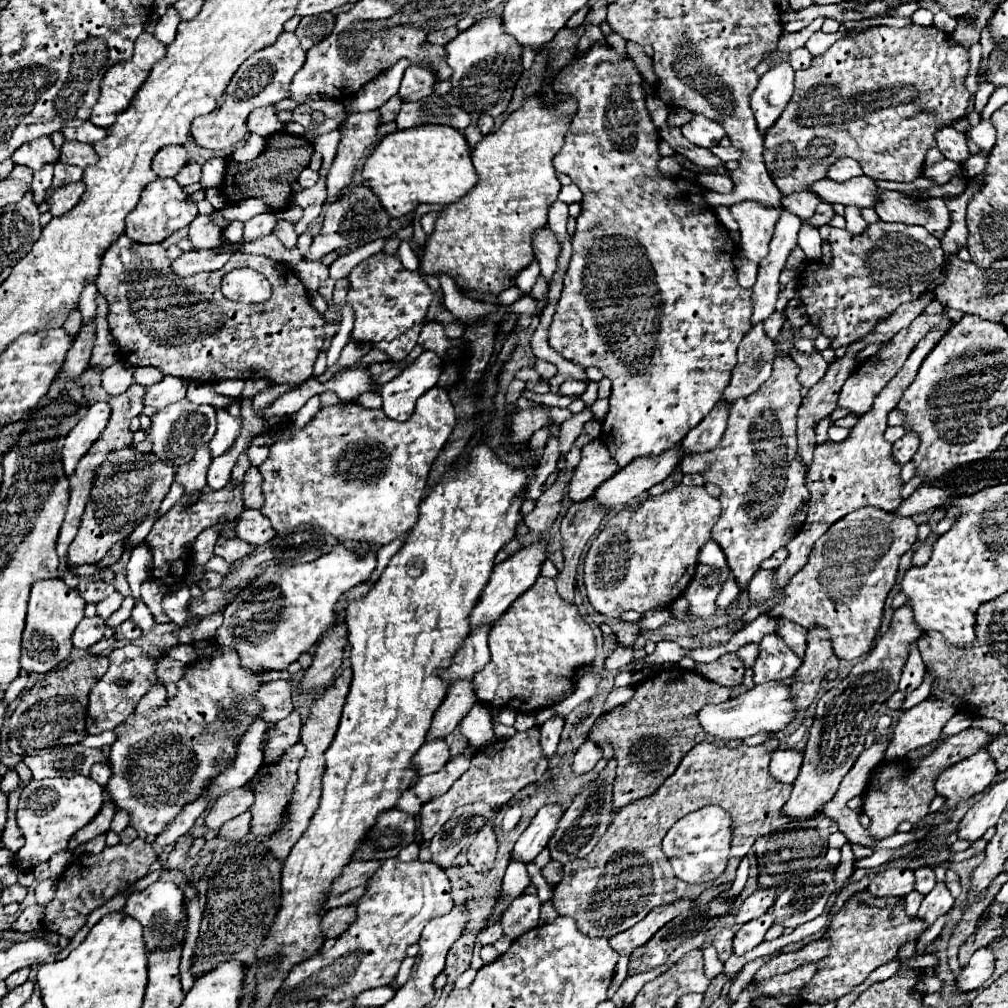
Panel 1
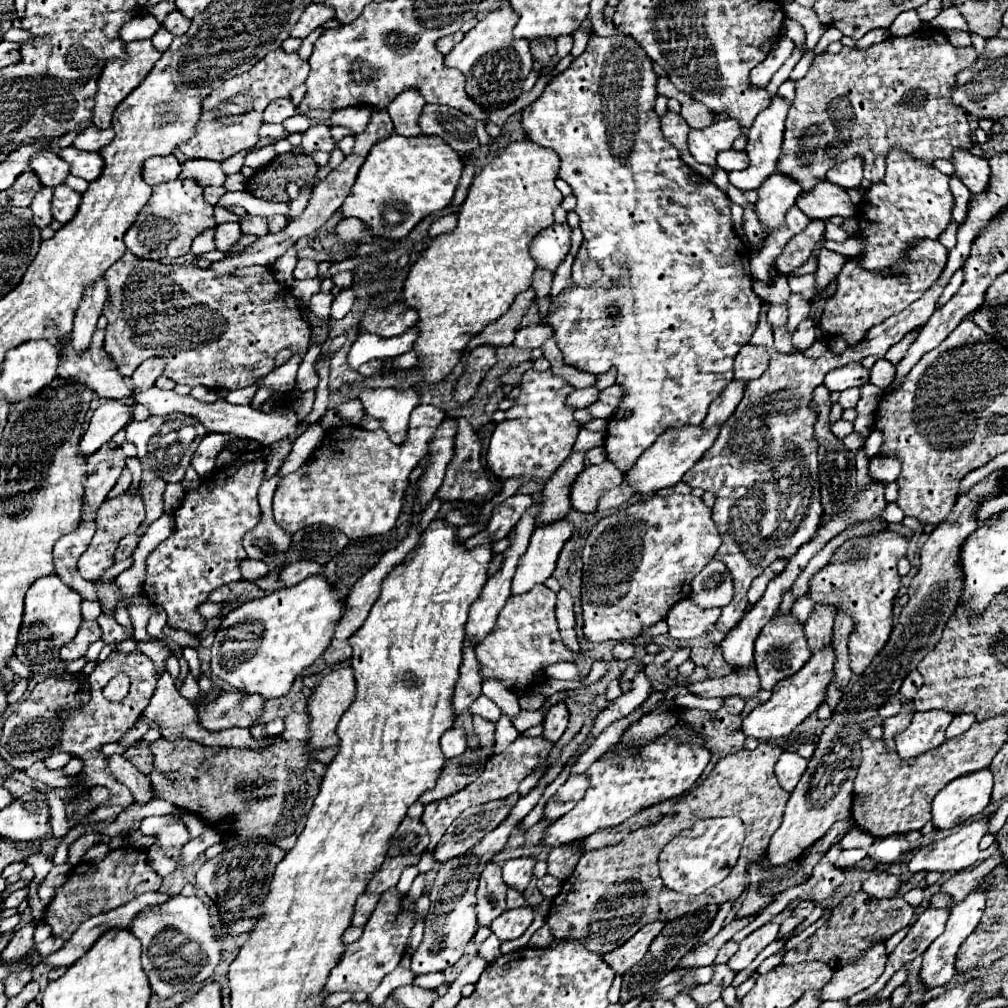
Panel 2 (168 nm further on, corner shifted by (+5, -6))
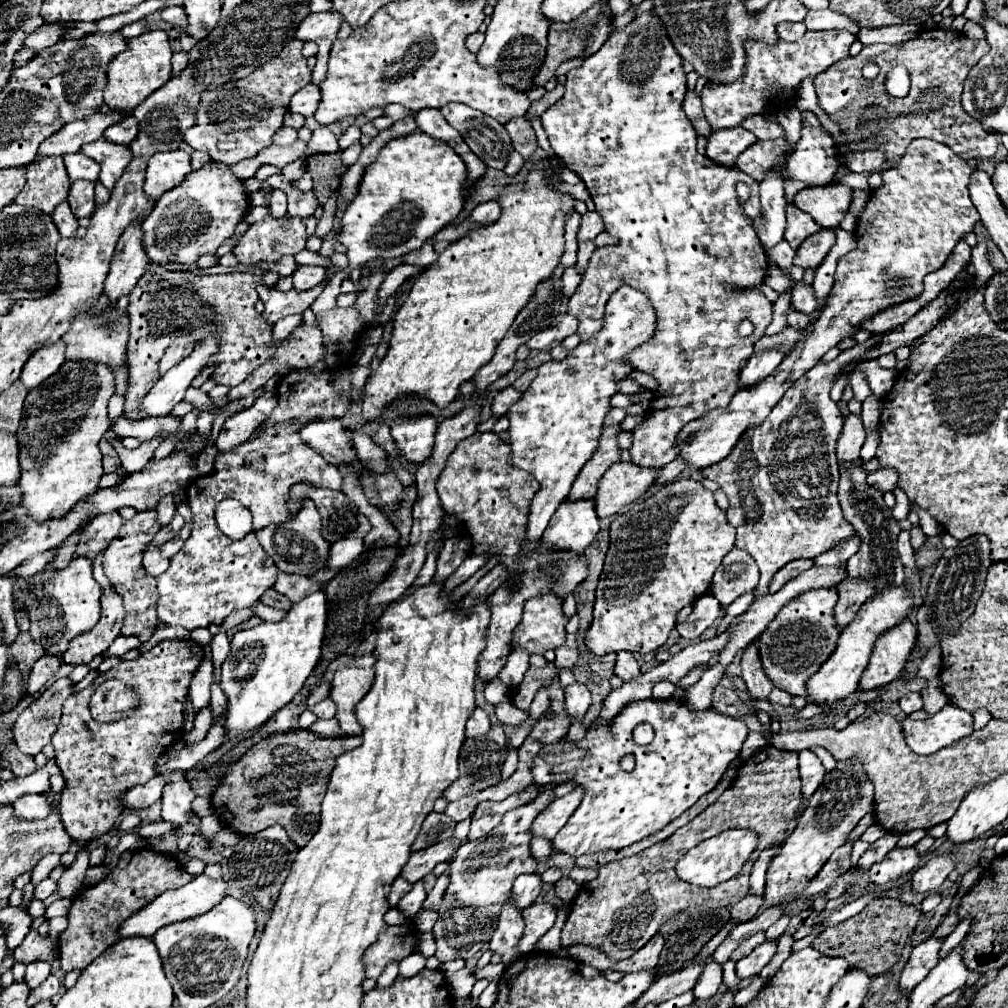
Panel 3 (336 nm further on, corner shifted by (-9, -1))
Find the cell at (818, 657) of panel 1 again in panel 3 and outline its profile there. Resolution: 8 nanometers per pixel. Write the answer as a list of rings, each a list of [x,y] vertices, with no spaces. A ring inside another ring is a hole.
[[[850,578],[842,580],[836,586],[836,590],[838,590],[838,602],[834,606],[834,620],[838,630],[844,630],[854,620],[860,606],[874,594],[874,590],[870,588],[870,584]]]

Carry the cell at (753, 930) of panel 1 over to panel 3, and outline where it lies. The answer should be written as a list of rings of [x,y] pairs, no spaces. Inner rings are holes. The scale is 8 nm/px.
[[[764,940],[760,946],[756,946],[746,958],[740,958],[736,962],[736,974],[740,978],[748,978],[752,974],[758,974],[776,954],[778,940]]]

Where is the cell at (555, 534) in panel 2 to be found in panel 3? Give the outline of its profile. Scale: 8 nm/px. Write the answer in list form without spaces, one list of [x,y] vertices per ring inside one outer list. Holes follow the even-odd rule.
[[[592,500],[562,502],[558,512],[554,512],[544,536],[542,550],[552,548],[560,552],[584,552],[584,548],[598,534],[598,516]]]

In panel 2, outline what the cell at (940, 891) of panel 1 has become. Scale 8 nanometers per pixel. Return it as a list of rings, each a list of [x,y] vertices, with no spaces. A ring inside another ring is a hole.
[[[926,909],[918,921],[910,927],[908,935],[902,939],[902,943],[892,951],[892,955],[887,958],[884,973],[870,987],[853,995],[848,999],[848,1005],[857,1006],[860,1002],[875,995],[883,989],[890,977],[908,961],[914,961],[916,957],[920,957],[928,945],[942,935],[944,927],[948,921],[948,913],[944,909]]]

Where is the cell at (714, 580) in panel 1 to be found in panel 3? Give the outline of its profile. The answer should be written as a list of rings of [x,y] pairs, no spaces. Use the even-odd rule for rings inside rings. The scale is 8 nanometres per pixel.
[[[734,548],[718,566],[712,580],[712,594],[722,604],[728,606],[742,594],[754,590],[758,584],[758,566],[748,552]]]

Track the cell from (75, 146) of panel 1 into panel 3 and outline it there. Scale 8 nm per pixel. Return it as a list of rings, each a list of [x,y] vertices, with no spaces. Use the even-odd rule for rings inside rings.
[[[102,138],[96,142],[84,144],[82,152],[102,166],[100,182],[108,190],[112,190],[114,182],[118,180],[118,176],[124,172],[124,168],[130,162],[130,150],[126,146],[120,146],[120,144],[116,146],[116,144],[110,144],[108,140],[102,140]]]

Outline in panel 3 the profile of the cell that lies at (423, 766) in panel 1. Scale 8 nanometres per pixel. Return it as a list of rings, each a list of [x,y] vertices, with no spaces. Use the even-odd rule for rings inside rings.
[[[476,708],[476,712],[472,712],[472,716],[468,718],[466,736],[468,738],[478,738],[478,736],[484,736],[488,730],[490,730],[488,714],[482,708]]]

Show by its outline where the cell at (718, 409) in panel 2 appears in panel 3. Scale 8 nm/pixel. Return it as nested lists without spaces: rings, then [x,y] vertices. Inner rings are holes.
[[[758,352],[752,354],[748,364],[740,372],[740,388],[754,386],[762,380],[766,380],[782,362],[782,352]]]

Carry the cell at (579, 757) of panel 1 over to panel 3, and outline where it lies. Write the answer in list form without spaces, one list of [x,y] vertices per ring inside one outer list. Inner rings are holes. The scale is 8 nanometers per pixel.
[[[578,786],[570,794],[566,794],[562,798],[556,798],[554,802],[550,802],[540,812],[540,816],[534,820],[532,832],[534,834],[540,834],[540,836],[544,836],[548,840],[552,840],[558,834],[558,830],[568,822],[568,818],[574,814],[574,810],[578,808],[580,800],[584,798],[582,792],[584,792],[584,788]]]

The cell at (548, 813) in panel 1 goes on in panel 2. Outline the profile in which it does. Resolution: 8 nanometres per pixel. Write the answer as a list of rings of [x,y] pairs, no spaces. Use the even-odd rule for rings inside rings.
[[[510,859],[510,861],[506,861],[502,867],[504,883],[508,887],[524,893],[524,889],[528,887],[528,883],[532,879],[532,867],[534,867],[534,859]]]

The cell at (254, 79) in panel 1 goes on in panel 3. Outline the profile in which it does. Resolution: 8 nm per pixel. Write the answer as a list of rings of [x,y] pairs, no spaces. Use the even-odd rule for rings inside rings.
[[[306,58],[296,62],[272,60],[254,70],[248,78],[236,80],[226,88],[218,88],[202,94],[202,102],[196,112],[196,124],[184,132],[184,140],[194,148],[208,152],[214,162],[234,164],[244,158],[254,158],[260,150],[268,148],[274,132],[282,126],[288,102],[294,92],[304,88],[312,78]]]

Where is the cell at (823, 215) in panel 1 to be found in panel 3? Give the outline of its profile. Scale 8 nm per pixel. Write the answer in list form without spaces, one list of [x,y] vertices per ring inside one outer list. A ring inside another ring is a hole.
[[[822,228],[820,232],[812,234],[810,238],[806,238],[800,248],[796,250],[796,258],[794,258],[794,266],[800,268],[818,268],[820,262],[824,260],[824,256],[828,254],[828,250],[834,246],[836,242],[836,234],[832,228]]]

